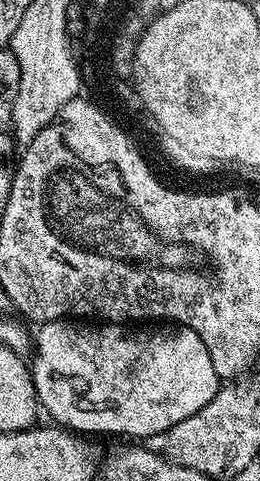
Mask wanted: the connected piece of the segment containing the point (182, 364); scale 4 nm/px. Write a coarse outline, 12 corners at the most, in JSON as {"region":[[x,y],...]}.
{"region":[[55,319],[39,406],[148,441],[222,386],[193,327]]}

